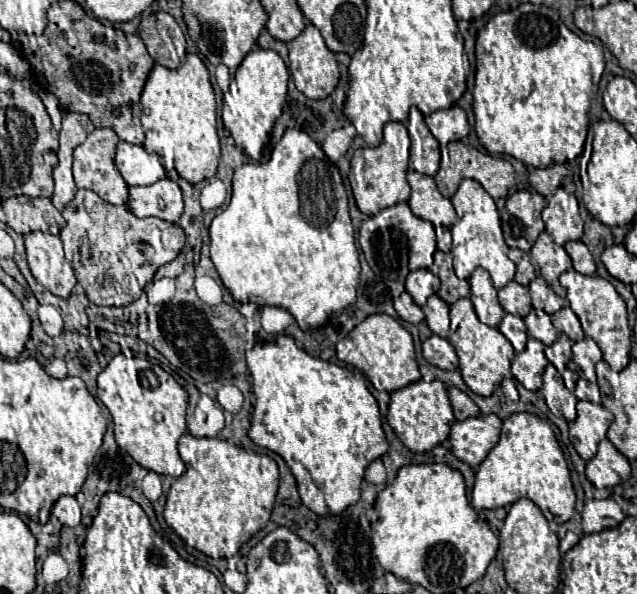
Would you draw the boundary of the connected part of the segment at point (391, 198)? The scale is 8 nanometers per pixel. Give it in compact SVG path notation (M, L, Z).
M390 121L384 125L384 139L378 147L362 147L354 151L348 180L354 199L356 199L356 205L362 213L376 215L376 211L408 201L410 197L410 185L406 181L408 149L410 149L410 137L408 137L404 123Z

